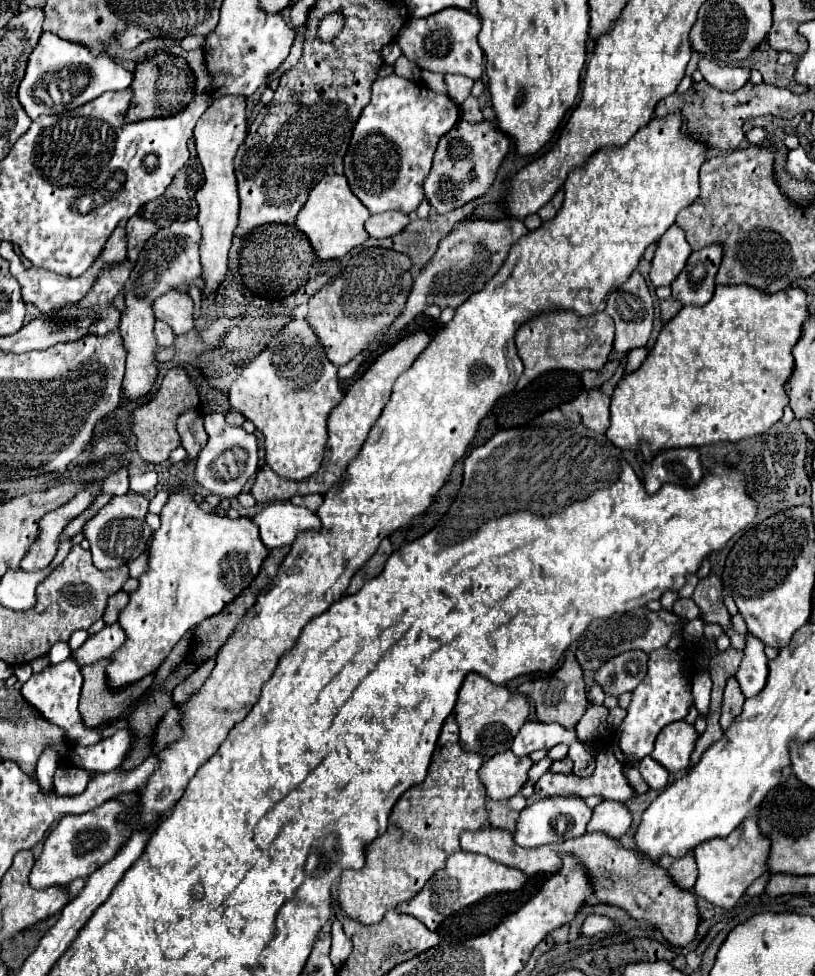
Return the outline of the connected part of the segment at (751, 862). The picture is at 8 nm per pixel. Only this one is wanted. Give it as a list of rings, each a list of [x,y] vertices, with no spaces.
[[[754,814],[748,816],[744,824],[738,826],[734,832],[730,832],[726,840],[710,840],[706,844],[698,844],[698,848],[694,850],[698,866],[698,880],[694,892],[718,908],[734,908],[746,888],[766,872],[768,850],[770,842],[760,834],[758,818]]]

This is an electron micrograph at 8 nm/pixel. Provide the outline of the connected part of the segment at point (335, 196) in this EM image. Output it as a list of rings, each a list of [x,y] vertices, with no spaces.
[[[330,174],[330,176],[324,176],[324,180],[320,180],[312,188],[306,204],[296,216],[296,228],[308,236],[314,248],[314,254],[320,260],[334,260],[334,258],[346,256],[352,248],[368,240],[366,228],[364,228],[364,222],[368,218],[370,218],[368,208],[352,194],[346,176]]]

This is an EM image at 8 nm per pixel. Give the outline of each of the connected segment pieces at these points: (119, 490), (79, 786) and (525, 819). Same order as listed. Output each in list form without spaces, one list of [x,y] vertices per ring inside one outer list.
[[[120,468],[116,472],[110,472],[102,480],[98,480],[100,494],[128,494],[130,492],[130,470]]]
[[[60,766],[54,776],[54,792],[58,796],[78,796],[88,786],[88,772],[82,772],[82,768],[74,766]]]
[[[574,796],[544,798],[520,812],[514,840],[524,848],[536,848],[536,846],[550,844],[550,842],[564,842],[570,838],[578,838],[582,836],[582,832],[586,832],[586,824],[590,816],[592,816],[592,810],[584,804],[582,798],[574,798]]]

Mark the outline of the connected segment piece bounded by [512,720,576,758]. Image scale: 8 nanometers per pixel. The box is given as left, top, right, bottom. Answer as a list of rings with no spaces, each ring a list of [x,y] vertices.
[[[526,722],[512,742],[512,752],[516,756],[528,756],[534,750],[550,750],[556,744],[570,744],[576,740],[576,730],[566,730],[558,724],[542,724],[542,722]]]

